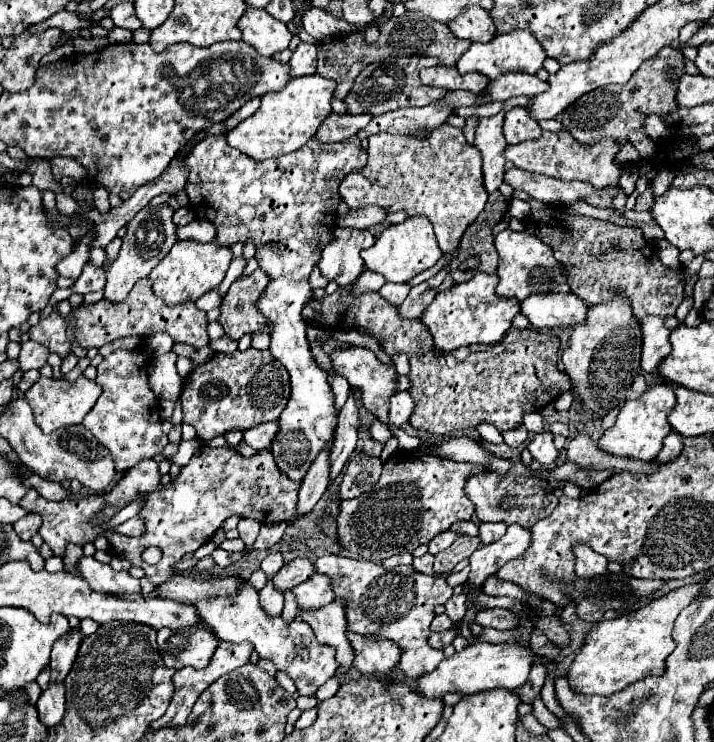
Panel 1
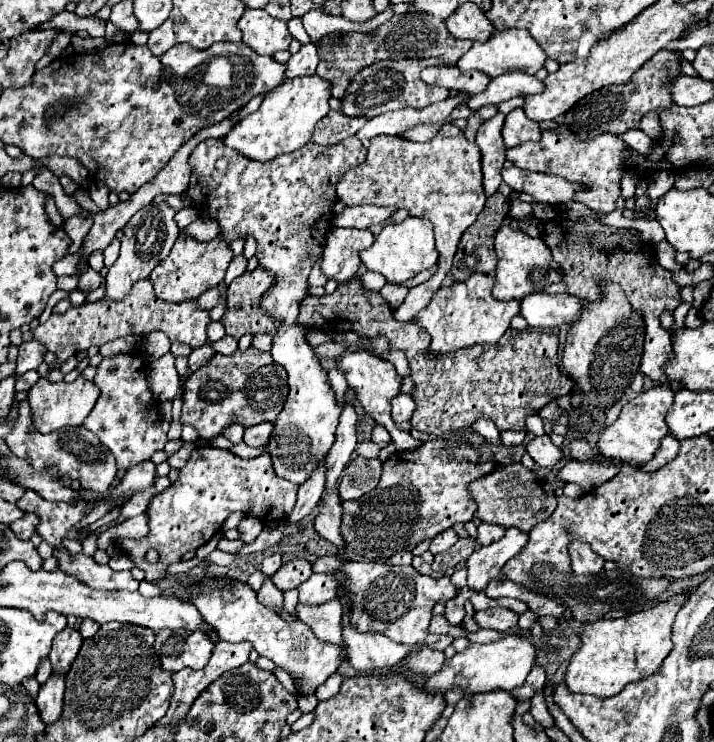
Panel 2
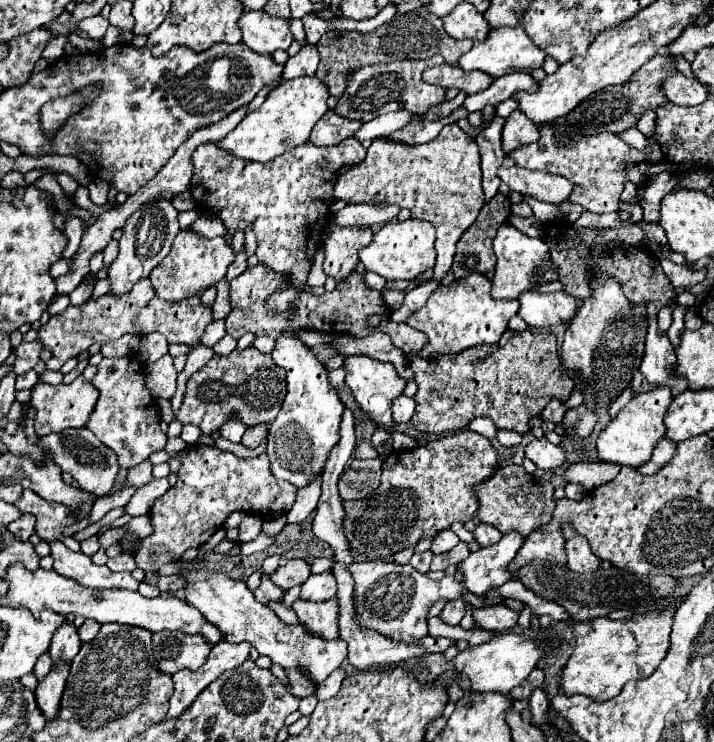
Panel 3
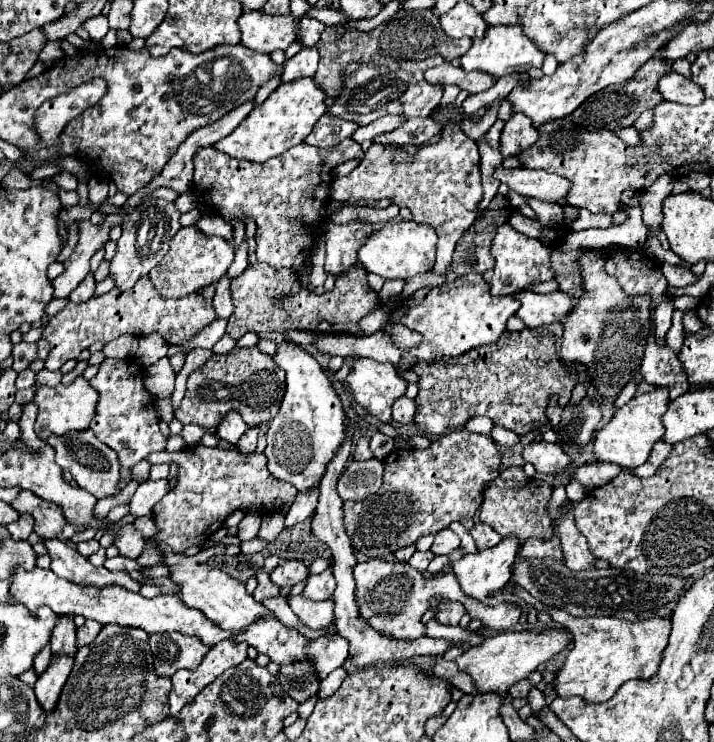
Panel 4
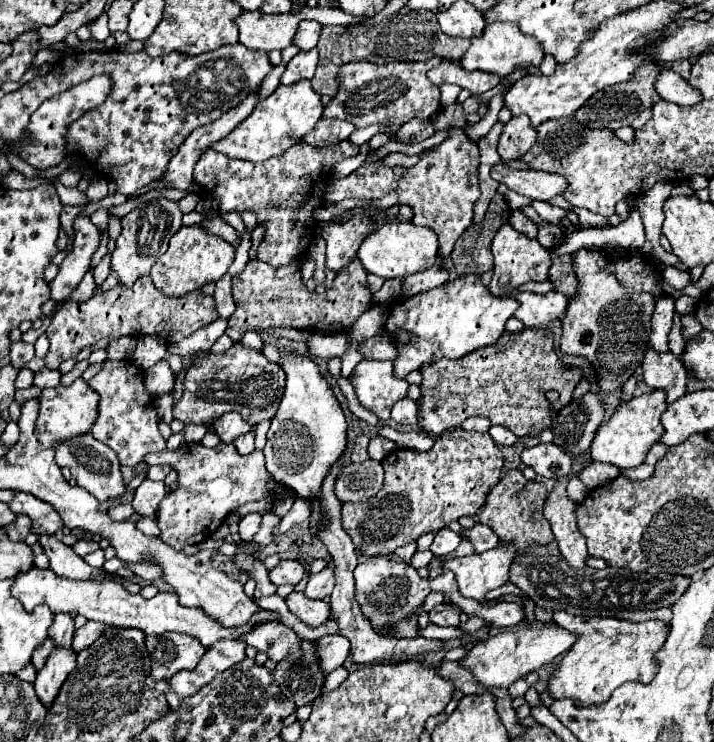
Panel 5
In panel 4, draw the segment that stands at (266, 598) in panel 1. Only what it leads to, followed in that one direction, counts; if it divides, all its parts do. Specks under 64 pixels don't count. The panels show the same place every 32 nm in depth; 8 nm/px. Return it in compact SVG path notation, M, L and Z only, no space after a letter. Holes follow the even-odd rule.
M264 568L256 570L256 580L258 580L258 586L256 586L256 600L264 600L264 598L270 598L270 596L278 596L278 586L272 584L268 572Z

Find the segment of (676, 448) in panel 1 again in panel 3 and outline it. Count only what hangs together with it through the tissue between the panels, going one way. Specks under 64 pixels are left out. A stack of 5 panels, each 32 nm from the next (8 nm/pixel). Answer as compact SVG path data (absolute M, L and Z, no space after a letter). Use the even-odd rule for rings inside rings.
M666 438L660 440L660 444L656 444L656 450L652 452L652 458L648 460L648 464L642 464L640 468L636 468L636 472L644 474L644 476L654 474L674 456L674 450L676 450L676 444L672 440L666 440Z

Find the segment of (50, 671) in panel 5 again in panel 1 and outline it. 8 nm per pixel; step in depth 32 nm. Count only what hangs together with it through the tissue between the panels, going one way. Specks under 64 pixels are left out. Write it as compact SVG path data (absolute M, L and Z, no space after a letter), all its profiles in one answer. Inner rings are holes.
M48 682L48 688L42 690L36 708L42 724L56 726L64 718L64 682Z

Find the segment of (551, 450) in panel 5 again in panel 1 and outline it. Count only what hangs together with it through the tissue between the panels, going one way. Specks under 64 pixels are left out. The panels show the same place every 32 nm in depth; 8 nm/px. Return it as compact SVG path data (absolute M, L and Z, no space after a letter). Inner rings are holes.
M550 432L536 434L526 448L530 450L532 458L534 458L536 462L540 462L542 466L550 466L550 464L556 462L558 456L560 456L560 452L556 450L556 446L554 446L554 442L552 442L552 434L550 434Z

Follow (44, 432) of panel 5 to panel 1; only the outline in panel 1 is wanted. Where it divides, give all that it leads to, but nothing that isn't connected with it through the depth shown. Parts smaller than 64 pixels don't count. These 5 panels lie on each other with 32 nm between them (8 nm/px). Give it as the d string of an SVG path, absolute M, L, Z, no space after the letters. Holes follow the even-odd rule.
M80 376L76 382L68 382L68 380L52 380L52 378L40 378L28 392L26 392L26 400L32 406L34 412L34 420L40 426L40 430L44 434L50 434L58 428L64 426L72 426L72 424L82 424L84 416L92 410L92 406L96 404L98 396L100 396L102 388L94 382L88 380L86 376Z

